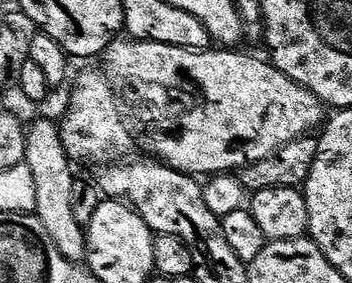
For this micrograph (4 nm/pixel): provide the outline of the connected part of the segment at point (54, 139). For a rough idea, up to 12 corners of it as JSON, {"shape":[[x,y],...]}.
{"shape":[[59,125],[26,128],[36,184],[34,212],[48,238],[75,262],[86,259],[74,213],[72,161]]}

